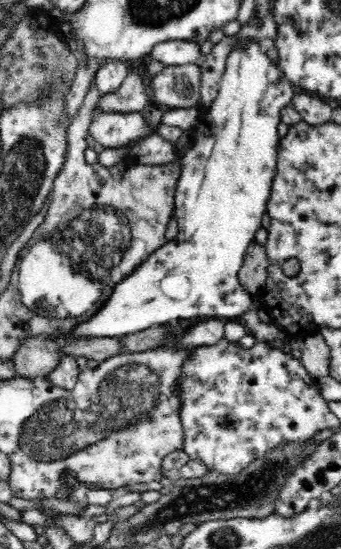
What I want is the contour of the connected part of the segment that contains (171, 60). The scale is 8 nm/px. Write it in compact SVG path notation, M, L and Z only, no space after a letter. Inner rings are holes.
M196 41L163 42L152 49L152 57L169 66L196 64L202 58L201 46Z

